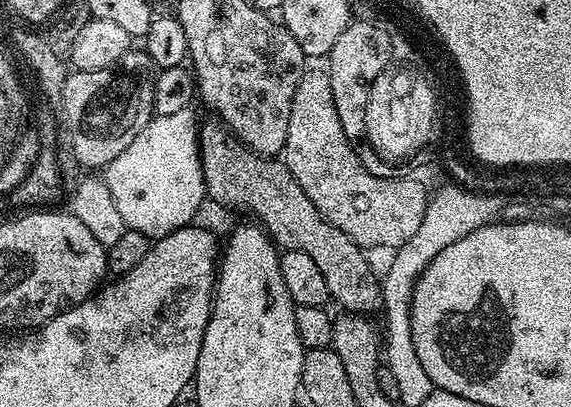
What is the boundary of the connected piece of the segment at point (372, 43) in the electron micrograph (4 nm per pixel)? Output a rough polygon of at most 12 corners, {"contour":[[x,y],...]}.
{"contour":[[351,20],[328,55],[344,135],[365,134],[369,87],[388,42]]}

